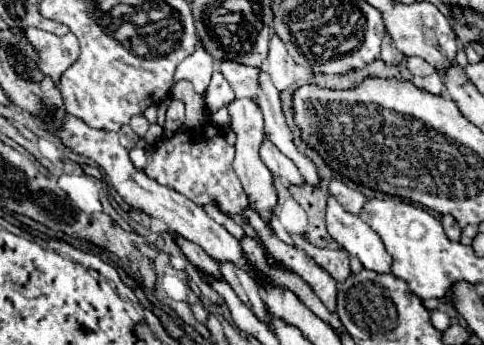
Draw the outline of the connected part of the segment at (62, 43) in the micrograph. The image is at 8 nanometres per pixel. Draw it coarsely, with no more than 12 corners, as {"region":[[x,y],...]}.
{"region":[[27,29],[39,53],[37,67],[59,83],[61,73],[79,57],[73,33],[59,37]]}

